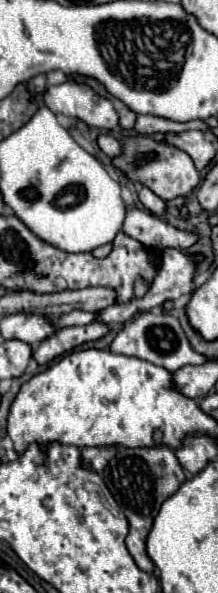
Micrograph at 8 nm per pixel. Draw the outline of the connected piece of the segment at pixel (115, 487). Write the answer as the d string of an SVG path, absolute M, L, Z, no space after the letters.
M164 444L152 446L152 448L120 448L116 456L104 468L102 478L108 490L112 492L116 504L124 510L128 518L128 536L126 536L128 552L132 554L140 570L152 572L154 564L146 554L146 536L160 510L160 504L166 498L170 498L180 488L180 484L186 480L182 466L178 464L174 452Z

